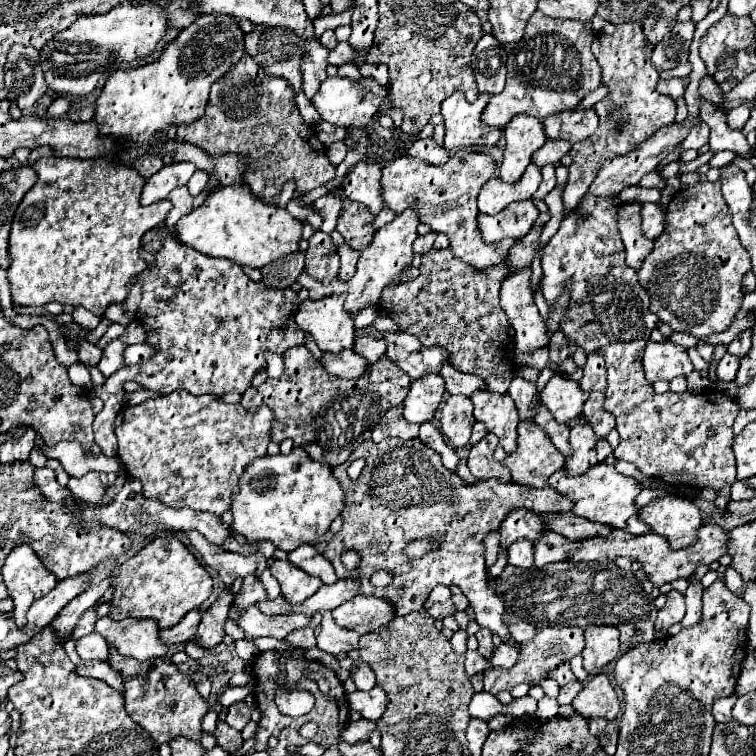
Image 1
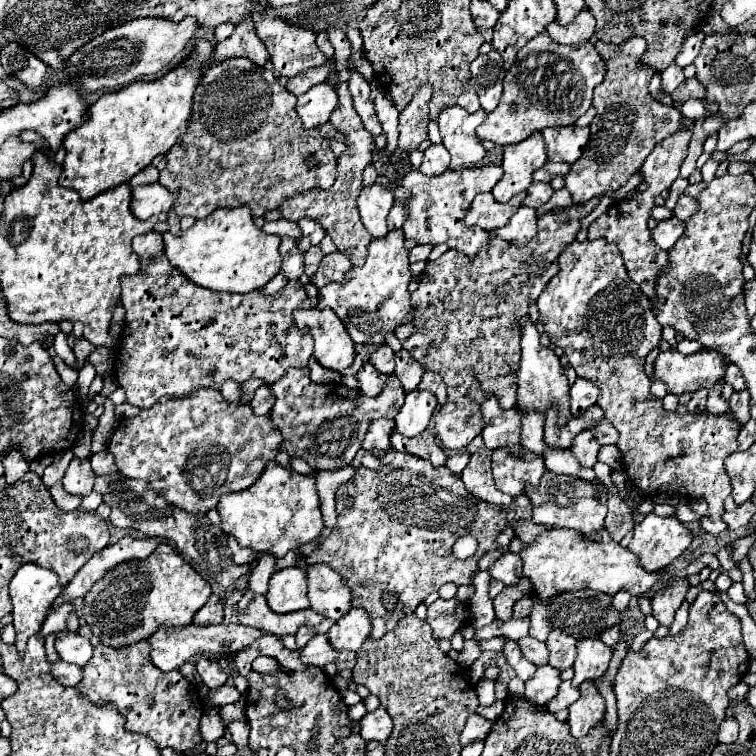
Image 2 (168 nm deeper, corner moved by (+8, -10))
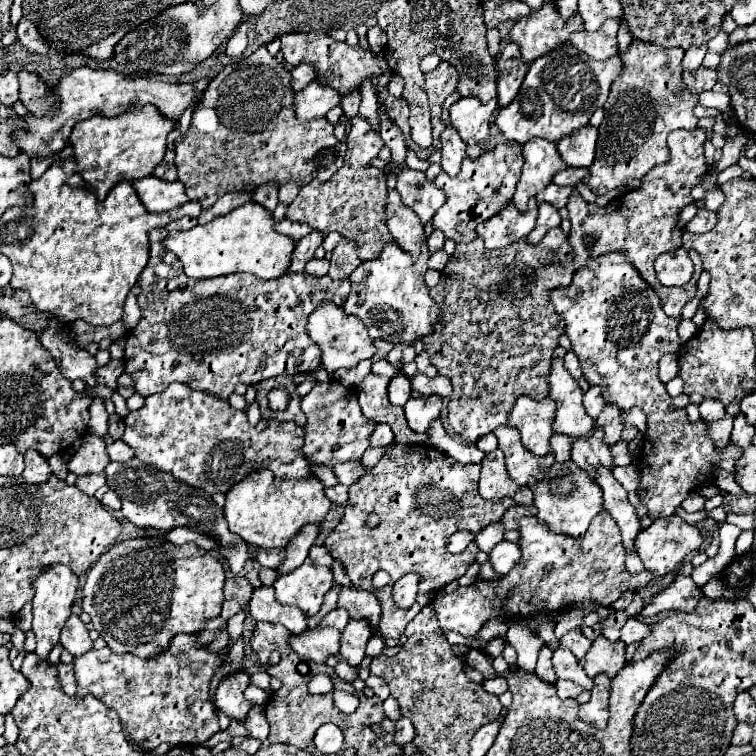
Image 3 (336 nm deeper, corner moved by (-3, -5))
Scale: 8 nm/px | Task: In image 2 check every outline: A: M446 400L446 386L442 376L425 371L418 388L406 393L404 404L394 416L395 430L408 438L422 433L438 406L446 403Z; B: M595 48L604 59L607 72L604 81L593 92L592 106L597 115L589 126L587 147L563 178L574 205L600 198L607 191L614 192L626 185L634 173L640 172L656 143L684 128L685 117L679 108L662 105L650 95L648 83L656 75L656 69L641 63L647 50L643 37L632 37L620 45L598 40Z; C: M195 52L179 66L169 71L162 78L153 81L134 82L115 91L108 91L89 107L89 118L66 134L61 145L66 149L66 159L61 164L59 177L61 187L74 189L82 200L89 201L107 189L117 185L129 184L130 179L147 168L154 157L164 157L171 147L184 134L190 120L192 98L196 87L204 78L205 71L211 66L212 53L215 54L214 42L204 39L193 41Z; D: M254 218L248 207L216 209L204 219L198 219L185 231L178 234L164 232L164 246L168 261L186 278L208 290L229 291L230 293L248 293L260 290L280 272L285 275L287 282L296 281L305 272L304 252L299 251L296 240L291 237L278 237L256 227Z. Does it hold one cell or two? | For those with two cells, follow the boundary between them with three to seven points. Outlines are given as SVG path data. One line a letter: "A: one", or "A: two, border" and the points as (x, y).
A: two, border (417, 388), (427, 390), (439, 404)
B: one
C: one
D: two, border (281, 237), (278, 248), (282, 257), (281, 271)

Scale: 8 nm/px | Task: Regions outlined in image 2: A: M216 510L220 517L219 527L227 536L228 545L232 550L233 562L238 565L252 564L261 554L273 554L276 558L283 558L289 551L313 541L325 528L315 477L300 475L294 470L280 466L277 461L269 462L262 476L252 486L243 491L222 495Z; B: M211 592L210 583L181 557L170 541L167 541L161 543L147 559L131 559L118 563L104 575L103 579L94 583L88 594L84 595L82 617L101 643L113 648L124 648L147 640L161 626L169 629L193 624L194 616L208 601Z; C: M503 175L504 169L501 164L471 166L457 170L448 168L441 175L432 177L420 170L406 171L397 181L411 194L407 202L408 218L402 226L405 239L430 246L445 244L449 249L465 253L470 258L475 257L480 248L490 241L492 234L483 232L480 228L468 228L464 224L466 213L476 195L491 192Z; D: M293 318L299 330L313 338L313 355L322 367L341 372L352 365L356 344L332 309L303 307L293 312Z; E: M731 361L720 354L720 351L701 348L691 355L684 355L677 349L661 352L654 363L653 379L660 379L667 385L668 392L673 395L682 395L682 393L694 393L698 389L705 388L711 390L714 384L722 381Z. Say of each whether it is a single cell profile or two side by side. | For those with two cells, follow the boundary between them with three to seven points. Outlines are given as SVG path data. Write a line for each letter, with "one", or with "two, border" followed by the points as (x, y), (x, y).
A: two, border (227, 536), (230, 535), (241, 545), (251, 547), (260, 554)
B: one
C: one
D: one
E: one

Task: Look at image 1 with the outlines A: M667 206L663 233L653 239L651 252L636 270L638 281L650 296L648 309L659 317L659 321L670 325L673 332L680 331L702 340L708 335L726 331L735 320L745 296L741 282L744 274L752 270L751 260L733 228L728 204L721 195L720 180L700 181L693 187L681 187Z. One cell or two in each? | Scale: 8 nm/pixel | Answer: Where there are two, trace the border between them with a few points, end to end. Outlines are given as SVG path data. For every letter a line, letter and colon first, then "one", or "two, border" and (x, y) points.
A: one

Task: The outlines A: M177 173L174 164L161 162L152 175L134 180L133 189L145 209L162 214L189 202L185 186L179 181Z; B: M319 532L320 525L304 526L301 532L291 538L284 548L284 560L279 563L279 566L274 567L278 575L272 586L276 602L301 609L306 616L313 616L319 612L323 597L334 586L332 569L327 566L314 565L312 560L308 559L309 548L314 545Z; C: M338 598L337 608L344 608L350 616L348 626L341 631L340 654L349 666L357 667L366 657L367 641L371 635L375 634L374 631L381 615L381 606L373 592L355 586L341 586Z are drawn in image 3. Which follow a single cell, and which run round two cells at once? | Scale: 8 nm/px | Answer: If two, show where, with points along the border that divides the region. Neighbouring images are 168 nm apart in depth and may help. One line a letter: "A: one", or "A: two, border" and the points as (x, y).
A: two, border (151, 175), (162, 179), (177, 179)
B: two, border (307, 559), (288, 573), (278, 577)
C: two, border (350, 619), (364, 617), (373, 631)

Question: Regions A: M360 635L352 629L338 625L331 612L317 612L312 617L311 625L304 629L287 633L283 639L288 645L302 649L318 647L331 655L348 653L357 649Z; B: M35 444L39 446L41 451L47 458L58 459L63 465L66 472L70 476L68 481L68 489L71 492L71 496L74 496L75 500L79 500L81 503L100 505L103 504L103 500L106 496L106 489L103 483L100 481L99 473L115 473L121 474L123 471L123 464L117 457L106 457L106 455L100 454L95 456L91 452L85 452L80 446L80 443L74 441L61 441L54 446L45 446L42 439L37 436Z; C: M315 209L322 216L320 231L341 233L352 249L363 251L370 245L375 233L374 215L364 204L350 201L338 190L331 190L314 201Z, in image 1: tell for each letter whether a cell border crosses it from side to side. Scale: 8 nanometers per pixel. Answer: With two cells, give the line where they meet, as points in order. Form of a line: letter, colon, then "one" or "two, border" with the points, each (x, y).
A: two, border (322, 613), (319, 625), (315, 631), (317, 645)
B: two, border (97, 472), (89, 470), (83, 475), (77, 477), (72, 475), (70, 477)
C: two, border (342, 195), (343, 202), (337, 216), (335, 229)

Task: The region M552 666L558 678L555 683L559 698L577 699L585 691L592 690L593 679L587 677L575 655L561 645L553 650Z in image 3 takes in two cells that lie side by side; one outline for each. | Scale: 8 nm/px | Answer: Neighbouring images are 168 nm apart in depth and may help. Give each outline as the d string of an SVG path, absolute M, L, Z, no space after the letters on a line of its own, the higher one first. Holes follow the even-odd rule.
M561 645L553 650L552 666L556 678L561 680L572 680L583 687L586 691L592 690L593 679L587 677L585 670L579 665L575 655Z
M557 679L554 683L556 694L559 698L565 699L577 699L580 694L586 691L585 687L572 682L572 680Z

